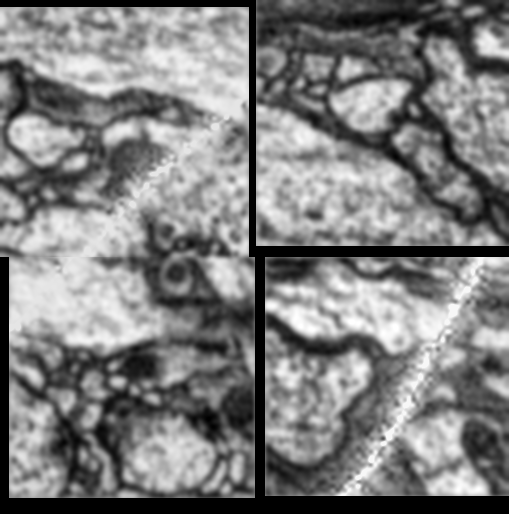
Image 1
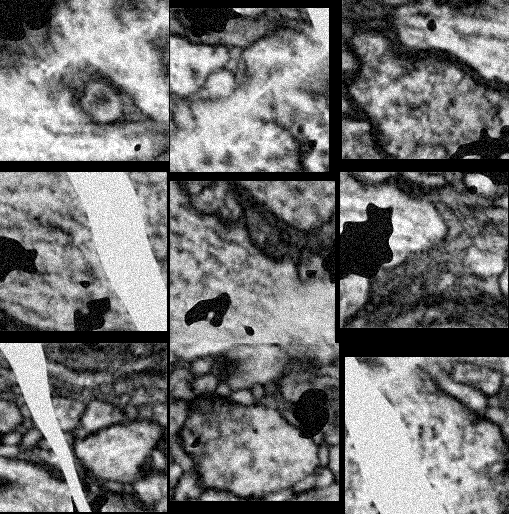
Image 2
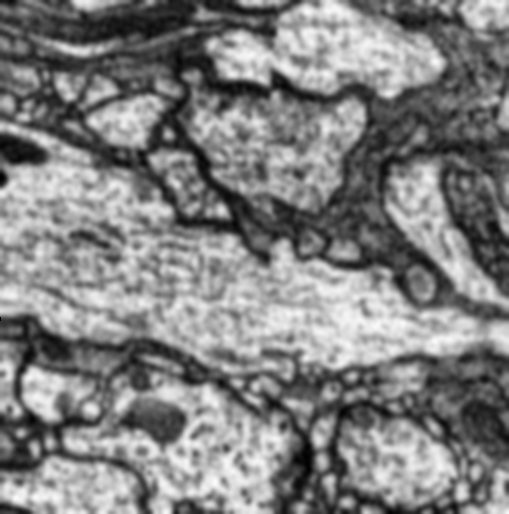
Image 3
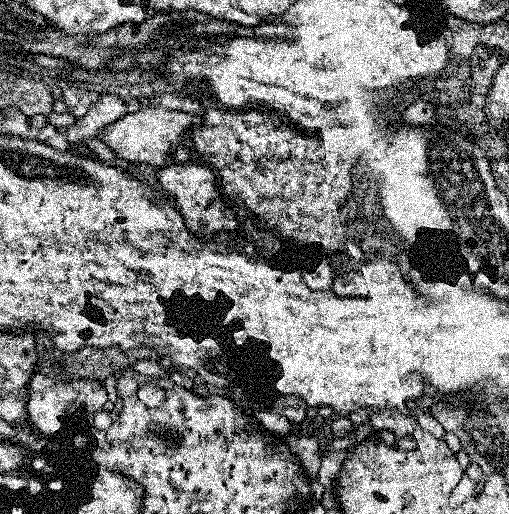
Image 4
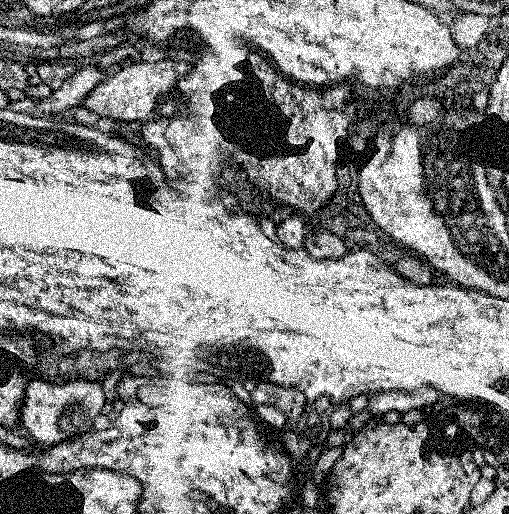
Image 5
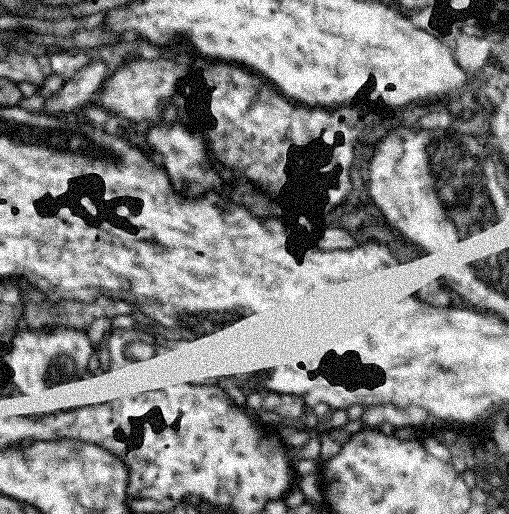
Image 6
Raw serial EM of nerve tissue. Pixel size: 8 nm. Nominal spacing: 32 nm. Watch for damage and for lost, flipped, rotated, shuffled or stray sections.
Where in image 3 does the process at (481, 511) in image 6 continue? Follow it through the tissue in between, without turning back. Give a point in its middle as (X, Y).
(462, 493)

